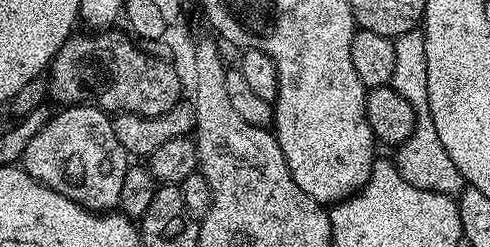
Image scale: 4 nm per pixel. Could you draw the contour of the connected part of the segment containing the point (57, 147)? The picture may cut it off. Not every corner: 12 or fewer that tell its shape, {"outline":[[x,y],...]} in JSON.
{"outline":[[95,105],[54,112],[20,164],[85,209],[116,210],[131,154]]}

